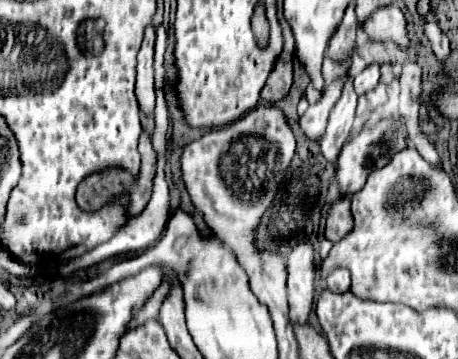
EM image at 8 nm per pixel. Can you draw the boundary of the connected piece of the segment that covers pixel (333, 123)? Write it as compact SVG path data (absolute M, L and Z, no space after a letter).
M348 76L344 82L344 88L342 88L342 96L330 112L326 134L320 140L320 150L322 150L324 158L330 162L334 162L338 158L342 146L346 144L346 140L350 136L350 130L354 124L356 100L358 100L358 96L352 86L352 76Z

